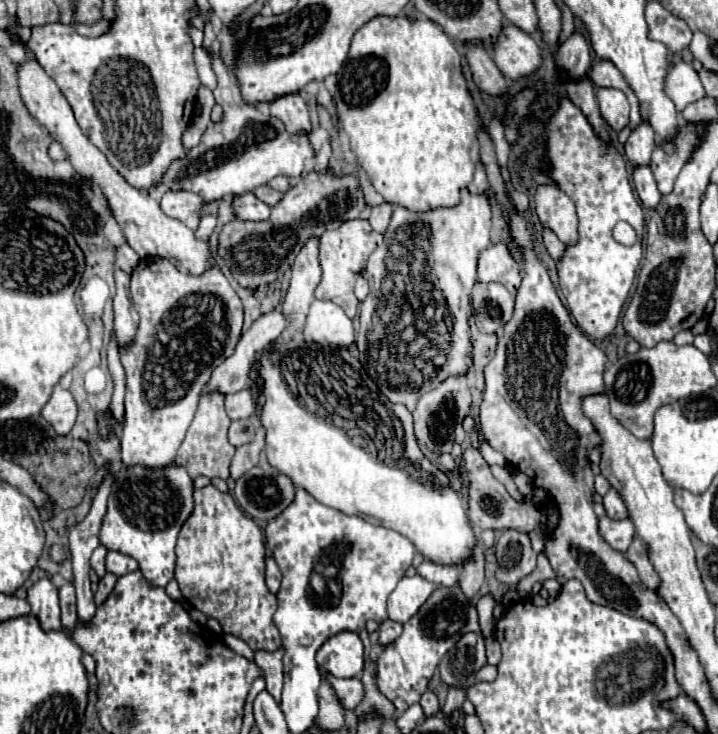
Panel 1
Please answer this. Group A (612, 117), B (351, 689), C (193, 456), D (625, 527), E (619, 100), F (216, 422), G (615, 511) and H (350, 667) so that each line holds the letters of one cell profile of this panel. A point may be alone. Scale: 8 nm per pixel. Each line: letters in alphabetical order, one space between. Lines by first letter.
A E
B
C F
D
G
H

